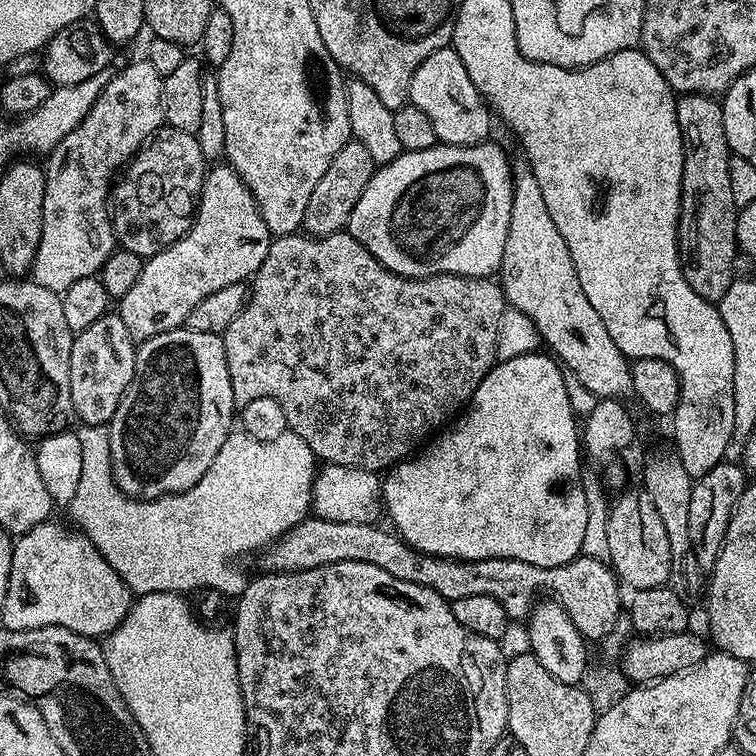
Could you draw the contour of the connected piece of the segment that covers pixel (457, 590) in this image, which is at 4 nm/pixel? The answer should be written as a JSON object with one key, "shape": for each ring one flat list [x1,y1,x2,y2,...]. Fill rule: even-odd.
{"shape":[[308,518,305,519,304,523,294,526,288,532,285,532,283,536,278,540,273,540,267,548,263,549,262,555,264,556,260,560,260,564,265,573,269,572,301,572,302,570,314,570,318,566,330,566,334,562,370,562,370,566,378,566,378,570,386,570,386,574,394,574,394,578,402,578,402,582,414,582,418,586,426,586,432,588,446,601,457,600,458,598,468,598,470,594,486,594,490,598,494,598,498,602,502,602,502,610,506,610,509,621,516,622,516,620,523,621,527,617,528,613,532,611,534,607,534,599,532,595,535,594,539,588,549,588,551,595,555,599,559,600,560,605,566,610,566,614,570,614,570,622,574,622,574,626,579,630,585,638,585,641,593,642,592,640,603,641,608,633,616,623,617,617,622,612,622,604,620,607,620,591,622,591,622,585,619,580,616,579,615,572,612,571,611,567,605,561,595,560,593,557,586,555,579,555,576,559,571,560,568,564,563,564,557,568,539,568,538,566,530,566,526,562,518,562,517,560,499,560,498,558,490,558,489,560,447,560,444,556,427,556,424,552,417,552,415,548,412,548,409,544,405,544,399,536,396,535,395,531,389,530,387,527,379,528,378,525,372,524,373,522,334,522,333,520,322,520,319,518]]}

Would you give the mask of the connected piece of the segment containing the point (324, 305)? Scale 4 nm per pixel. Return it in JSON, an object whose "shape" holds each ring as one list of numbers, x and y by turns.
{"shape":[[346,230,318,237,307,234,276,236,268,247,262,266,251,277,248,301,242,314,238,314,238,318,234,318,234,322,230,322,230,326,226,326,222,333,233,405,249,404,254,402,254,398,274,398,284,405,288,431,298,434,298,438,310,446,317,461,383,473,401,460,411,457,471,400,474,390,478,390,478,382,482,382,485,374,497,363,498,326,502,322,505,307,503,287,495,279,483,276,427,276,421,280,411,280,384,268,382,262,378,262,378,258,374,258,374,254,370,254,370,250,366,250,366,246,362,246,362,242,355,240]]}

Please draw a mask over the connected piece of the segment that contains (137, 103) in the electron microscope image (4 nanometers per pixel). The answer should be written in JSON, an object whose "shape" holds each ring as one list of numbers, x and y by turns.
{"shape":[[140,58,133,64,128,64,121,70,117,76,113,75,107,86,102,90,102,94,98,94,98,98,94,102,94,106,90,106,90,114,80,117,80,124,74,130,70,130,70,134,66,134,66,138,62,138,62,142,58,142,58,146,54,151,47,153,46,171,44,174,44,217,42,218,42,238,38,242,38,254,32,263,31,279,37,284,46,286,46,290,54,290,63,294,70,286,74,286,74,282,78,282,78,278,90,278,99,273,100,267,106,262,106,258,110,258,110,254,117,251,116,235,112,232,112,221,110,219,110,189,114,184,114,177,127,165,128,161,156,135,158,129,165,123,164,119,164,103,162,102,162,90,164,89,164,77,158,74,158,70,154,70,154,66,150,66,147,58]]}

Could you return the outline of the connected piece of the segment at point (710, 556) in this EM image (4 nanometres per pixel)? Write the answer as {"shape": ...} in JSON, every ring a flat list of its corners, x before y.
{"shape":[[721,462,706,474,695,477,690,494,690,546,698,566,711,570,724,545,732,512,746,487,746,473,739,463]]}

